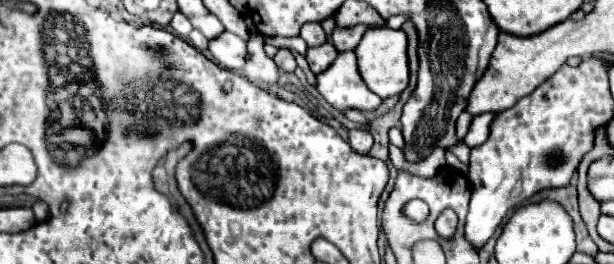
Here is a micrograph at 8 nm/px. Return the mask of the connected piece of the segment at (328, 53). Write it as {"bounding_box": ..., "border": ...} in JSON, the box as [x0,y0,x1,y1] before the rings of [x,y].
{"bounding_box":[306,42,338,74],"border":[[[326,42],[326,44],[322,44],[322,46],[308,48],[306,60],[308,60],[308,64],[310,64],[310,70],[312,70],[314,74],[320,74],[320,72],[324,72],[324,70],[334,62],[336,54],[338,54],[336,48],[334,48],[330,42]]]}

